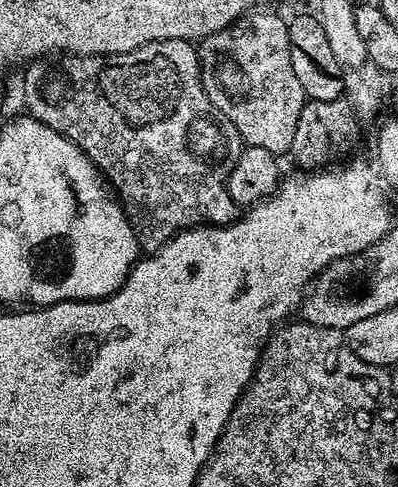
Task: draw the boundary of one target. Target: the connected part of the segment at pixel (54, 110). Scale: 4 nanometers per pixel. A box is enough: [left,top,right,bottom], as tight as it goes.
[23,39,246,253]

